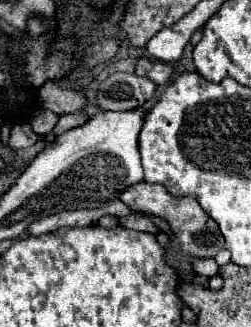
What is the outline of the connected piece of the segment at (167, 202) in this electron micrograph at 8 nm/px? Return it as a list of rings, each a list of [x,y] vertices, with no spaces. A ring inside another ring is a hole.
[[[141,181],[141,183],[125,189],[121,195],[121,201],[127,203],[131,207],[131,211],[153,213],[153,215],[159,215],[169,221],[175,238],[170,238],[165,260],[176,271],[189,269],[189,257],[215,257],[225,247],[219,225],[207,213],[203,213],[203,207],[199,205],[199,201],[195,201],[195,197],[173,197],[171,193],[167,193],[167,189],[163,189],[163,185]]]

